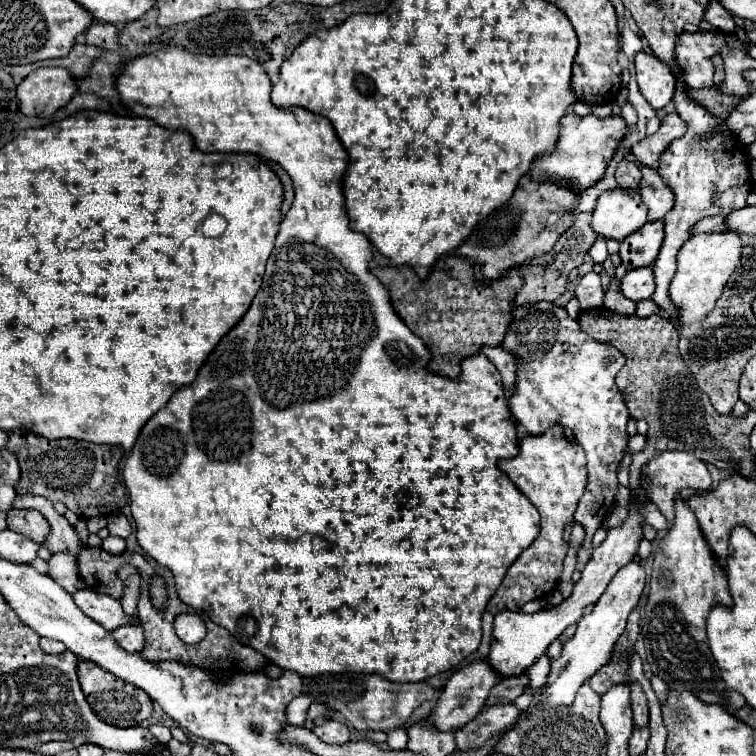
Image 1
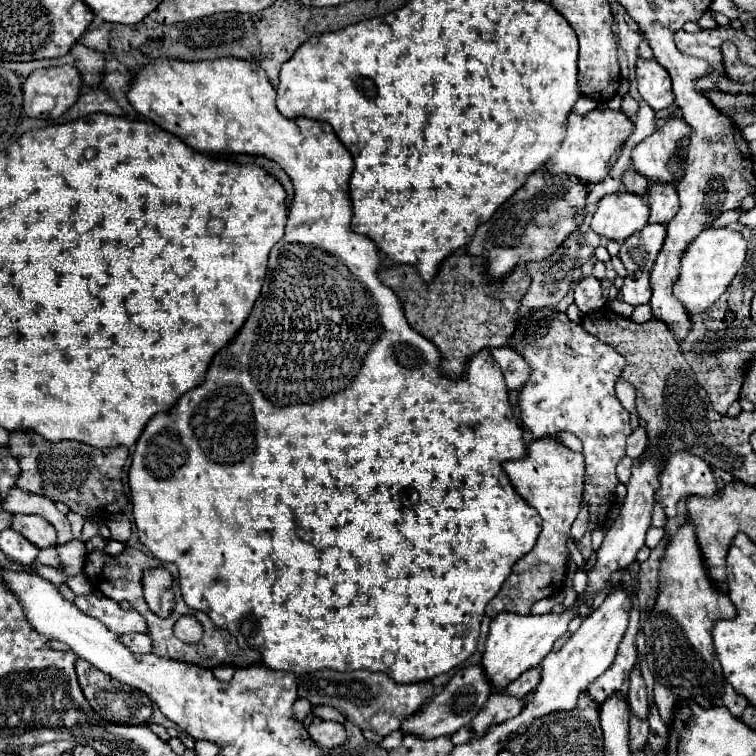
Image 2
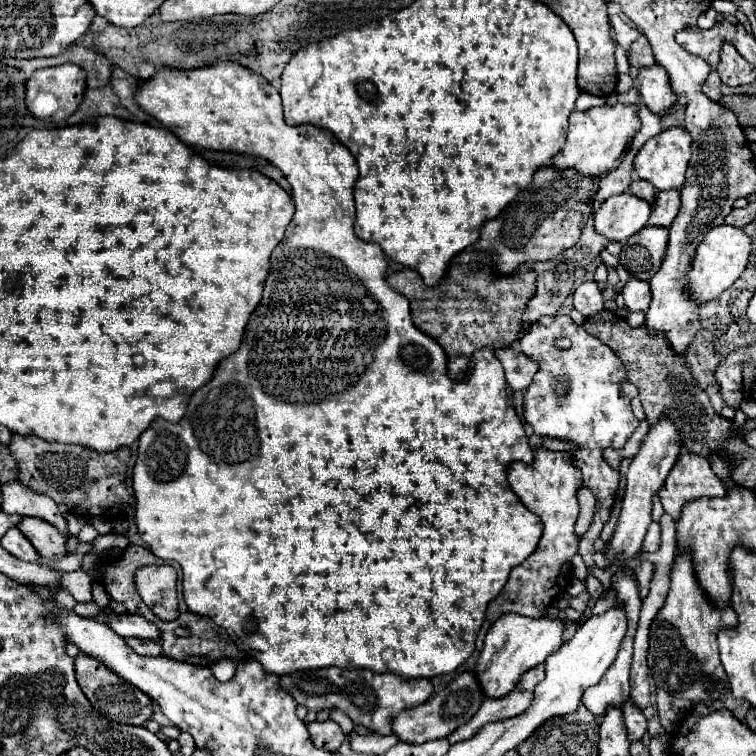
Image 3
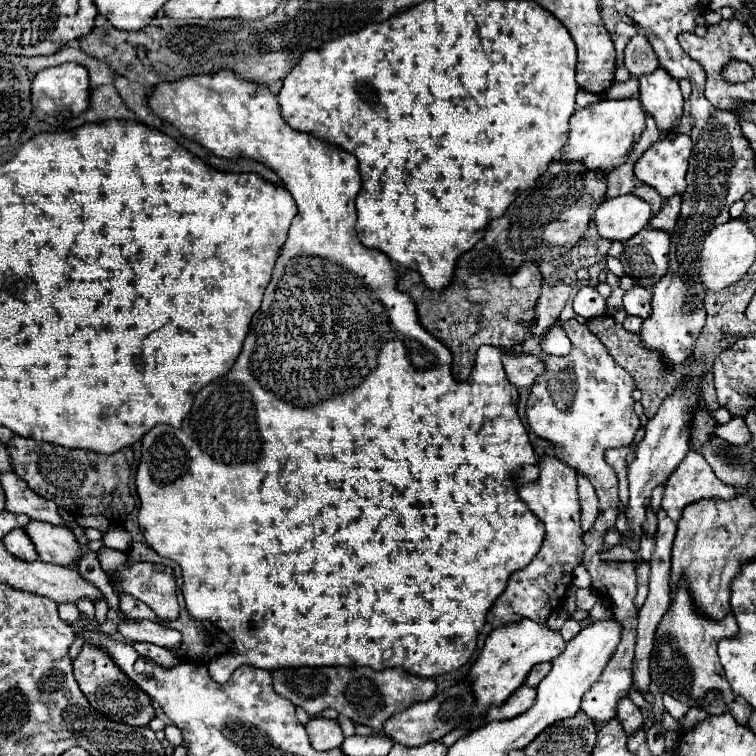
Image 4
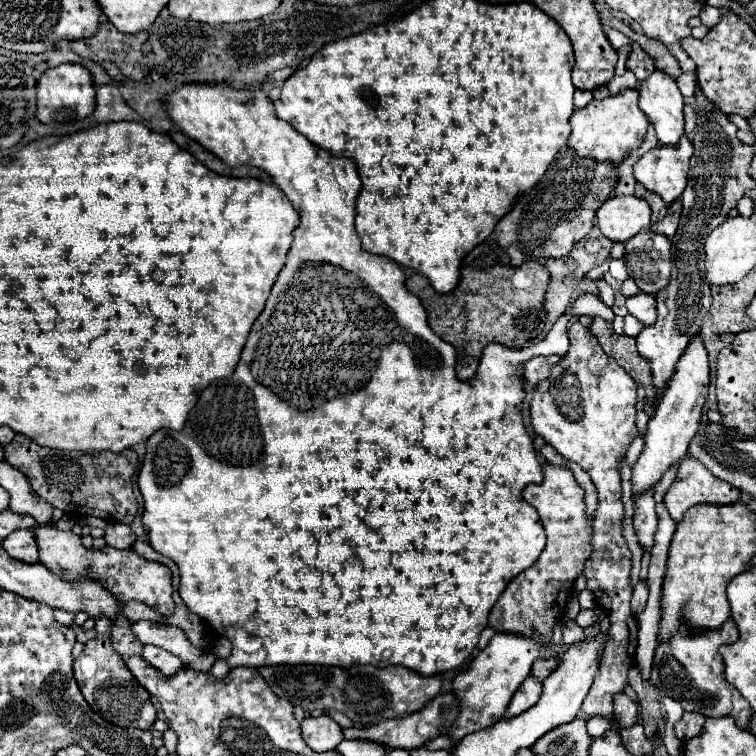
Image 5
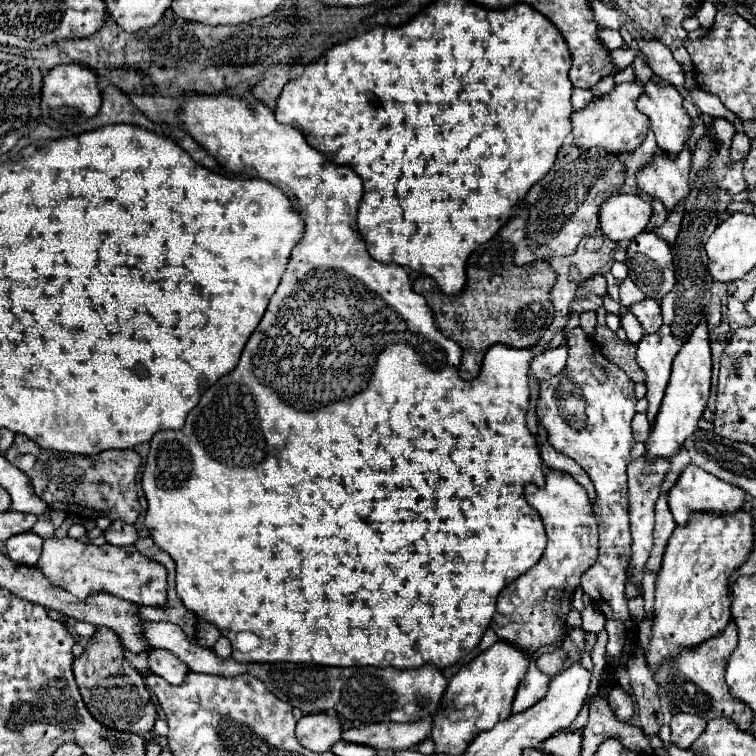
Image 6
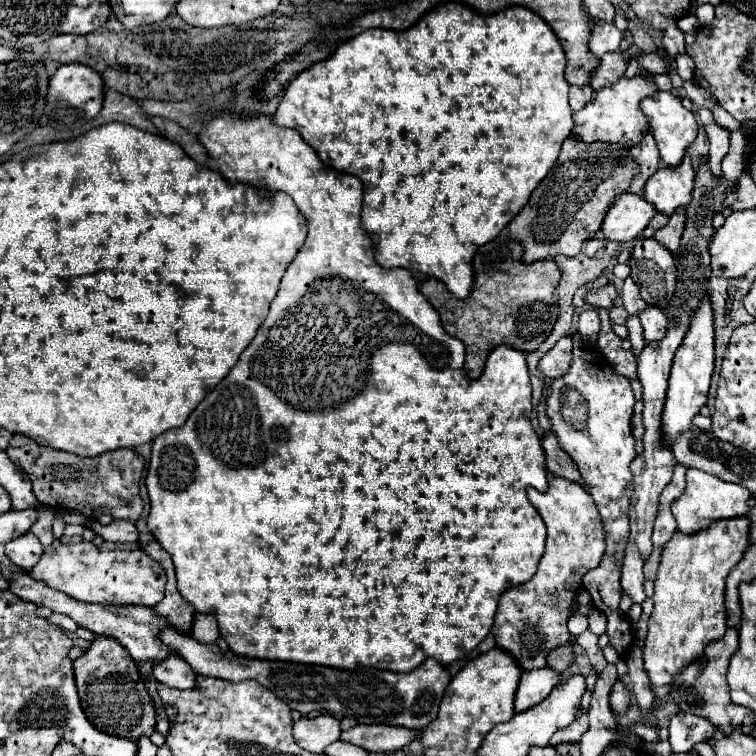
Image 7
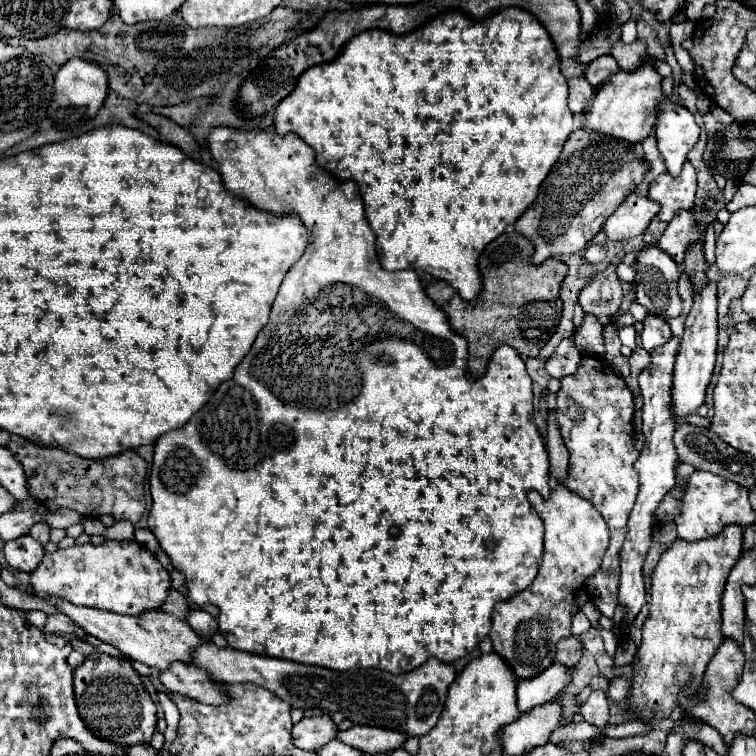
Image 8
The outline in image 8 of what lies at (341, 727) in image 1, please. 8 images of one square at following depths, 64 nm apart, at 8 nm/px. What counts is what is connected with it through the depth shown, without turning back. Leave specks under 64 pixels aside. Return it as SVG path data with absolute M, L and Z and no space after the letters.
M316 716L316 718L302 718L292 728L292 742L302 750L318 752L324 744L334 740L338 734L338 726L330 716Z

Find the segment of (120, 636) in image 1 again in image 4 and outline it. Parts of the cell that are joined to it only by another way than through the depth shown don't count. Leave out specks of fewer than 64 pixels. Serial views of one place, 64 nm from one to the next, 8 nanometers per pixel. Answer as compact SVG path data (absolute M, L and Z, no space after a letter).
M134 642L132 648L144 656L144 658L150 658L162 666L172 666L172 664L178 664L178 656L172 654L170 650L162 648L162 646L156 646L156 644L146 644L146 642Z

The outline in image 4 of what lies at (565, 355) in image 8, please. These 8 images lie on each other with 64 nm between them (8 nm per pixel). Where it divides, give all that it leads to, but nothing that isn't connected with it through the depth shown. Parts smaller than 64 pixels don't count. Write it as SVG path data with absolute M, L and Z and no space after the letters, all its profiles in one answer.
M504 350L504 358L502 358L504 370L508 380L518 388L530 388L536 378L544 372L544 364L540 358L536 356L528 356L528 354L516 354L512 350Z

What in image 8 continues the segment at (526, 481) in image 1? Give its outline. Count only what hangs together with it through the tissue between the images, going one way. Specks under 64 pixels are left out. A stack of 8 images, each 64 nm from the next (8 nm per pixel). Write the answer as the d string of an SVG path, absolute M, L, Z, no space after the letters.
M558 484L548 500L530 490L528 500L546 528L544 558L538 576L528 588L496 604L490 630L494 652L510 664L518 678L532 678L552 664L552 652L558 640L572 634L570 620L574 616L576 590L600 568L608 548L608 526L600 512L596 512L590 500L584 500L564 484Z

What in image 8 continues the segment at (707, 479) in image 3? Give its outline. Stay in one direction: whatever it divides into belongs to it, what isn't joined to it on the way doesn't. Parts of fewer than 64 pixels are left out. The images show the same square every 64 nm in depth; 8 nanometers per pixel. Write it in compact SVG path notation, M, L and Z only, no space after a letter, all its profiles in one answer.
M696 470L694 474L688 476L688 488L682 496L680 514L676 516L674 522L678 526L678 536L688 542L716 536L726 524L748 526L754 522L754 510L750 508L748 502L748 488L732 480L724 480L722 476L716 476L712 472Z

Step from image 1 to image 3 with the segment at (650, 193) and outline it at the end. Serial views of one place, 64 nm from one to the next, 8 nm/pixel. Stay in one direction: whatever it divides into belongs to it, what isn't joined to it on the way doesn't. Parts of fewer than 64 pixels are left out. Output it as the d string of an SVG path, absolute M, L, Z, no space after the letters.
M660 190L652 202L652 216L648 226L670 226L680 210L680 192L678 190Z

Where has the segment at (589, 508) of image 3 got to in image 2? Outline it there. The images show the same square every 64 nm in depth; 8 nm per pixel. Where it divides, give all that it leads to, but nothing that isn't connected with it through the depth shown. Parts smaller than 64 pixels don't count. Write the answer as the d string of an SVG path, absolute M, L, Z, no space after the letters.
M582 504L582 510L580 510L578 518L576 518L574 524L572 524L572 540L574 540L574 542L578 542L578 540L584 536L584 532L586 532L586 522L588 522L588 510L586 510L586 506Z

